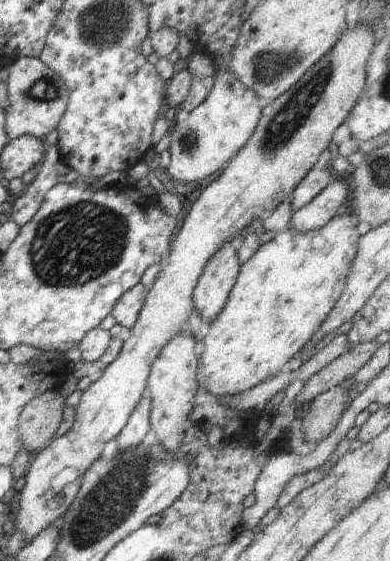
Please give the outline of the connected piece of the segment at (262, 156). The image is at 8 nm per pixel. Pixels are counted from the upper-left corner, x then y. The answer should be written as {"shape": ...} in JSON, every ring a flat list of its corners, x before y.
{"shape":[[358,25,350,30,334,44,302,77,291,87,279,95,272,103,261,109,258,125,246,145,227,163,218,179,212,181,196,199,180,231,176,233,169,247,168,259,165,260,161,272,158,272,150,291,146,293,136,323,131,327,131,334,123,341,118,357,107,365,100,377,83,391,79,404,75,407,75,422,64,435,57,436,49,446,40,450,29,465,22,485,16,529,23,531,26,544,32,541,42,529,56,523,67,512,69,505,78,495,83,475,88,468,101,457,105,443,122,431,130,414,136,409,138,402,146,393,147,379,151,363,158,357,162,348,176,335,186,330,191,315,193,289,196,287,208,260,232,239,242,241,241,233,249,224,258,224,258,217,266,211,274,211,284,200,288,199,294,188,308,175,320,154,332,141,332,134,345,123,356,102,362,98,366,89,366,61,374,47,372,33]]}

